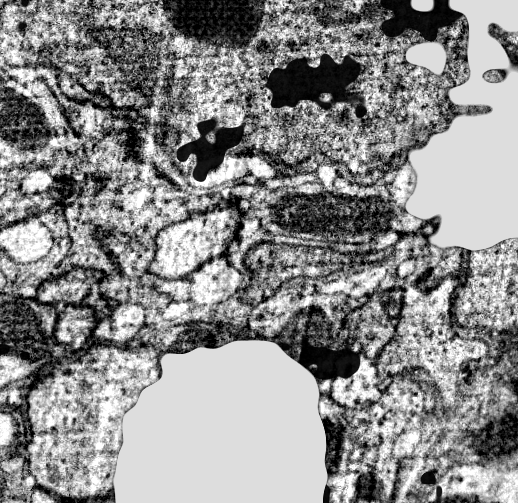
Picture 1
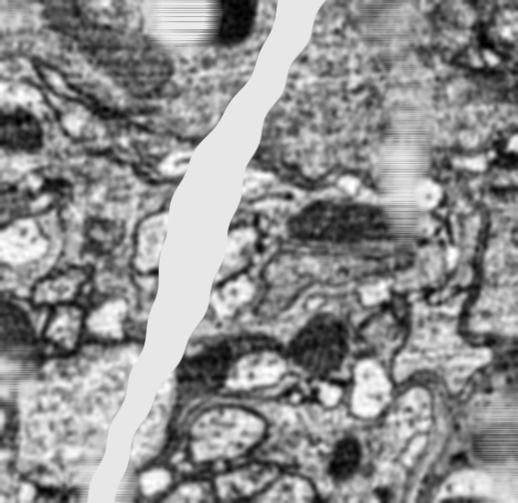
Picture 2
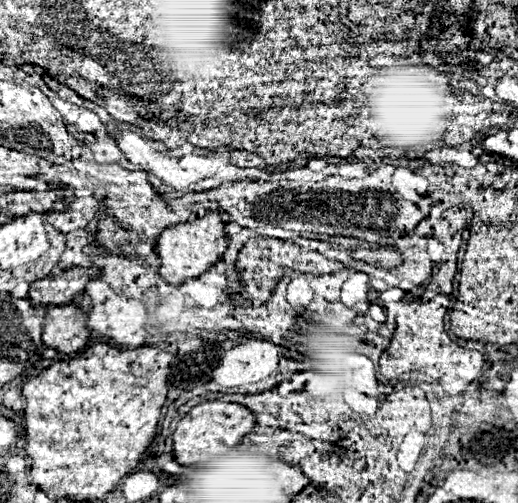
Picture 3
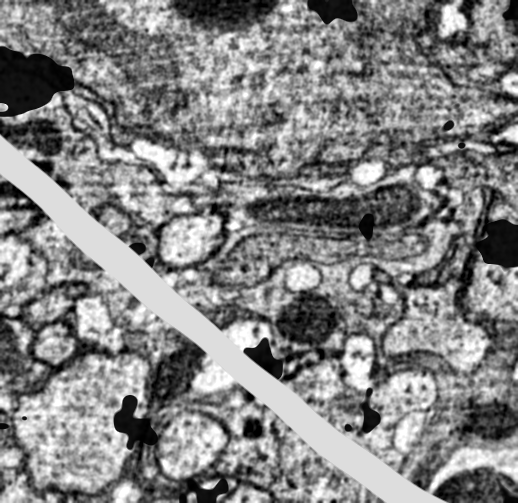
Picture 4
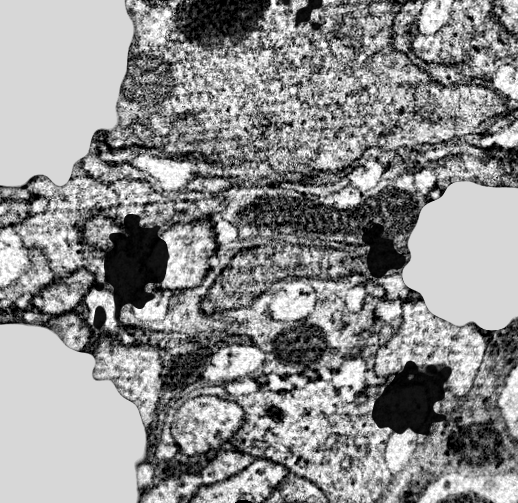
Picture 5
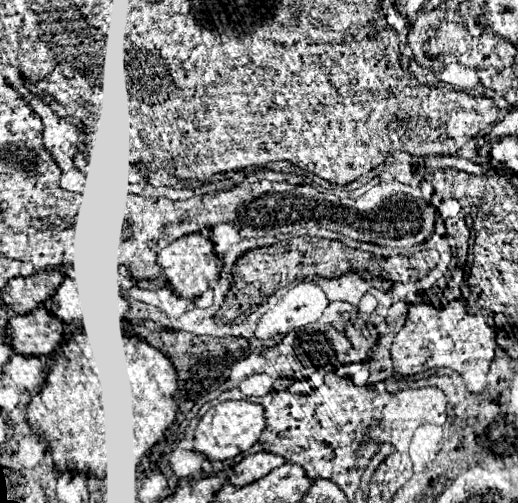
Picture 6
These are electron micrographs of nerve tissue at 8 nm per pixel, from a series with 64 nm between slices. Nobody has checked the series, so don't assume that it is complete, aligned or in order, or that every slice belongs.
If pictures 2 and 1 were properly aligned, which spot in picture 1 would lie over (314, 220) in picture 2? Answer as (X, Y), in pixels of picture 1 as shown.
(292, 210)

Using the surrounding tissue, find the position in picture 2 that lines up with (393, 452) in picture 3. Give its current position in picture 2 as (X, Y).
(395, 458)

